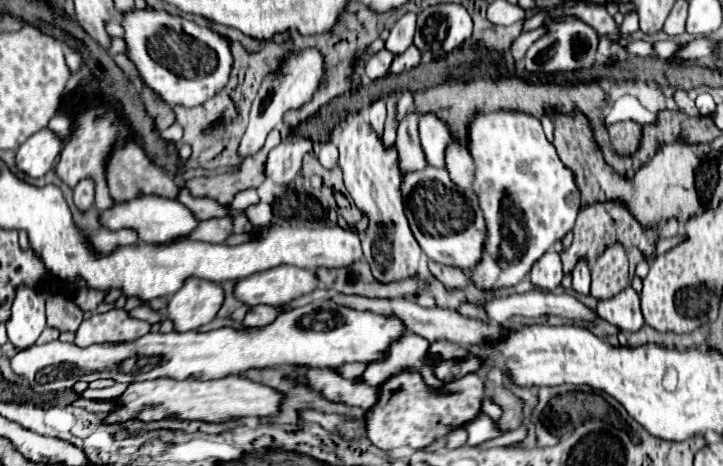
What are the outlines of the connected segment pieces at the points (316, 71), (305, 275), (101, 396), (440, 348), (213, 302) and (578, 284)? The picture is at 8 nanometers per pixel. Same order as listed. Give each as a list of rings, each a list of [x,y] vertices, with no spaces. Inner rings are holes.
[[[306,48],[302,50],[300,54],[290,54],[282,68],[274,74],[270,74],[264,82],[262,82],[262,88],[252,104],[252,112],[250,112],[250,122],[248,122],[248,130],[244,132],[242,140],[240,140],[240,146],[238,146],[238,156],[240,158],[246,158],[246,156],[252,156],[256,154],[268,132],[272,128],[276,128],[284,116],[284,112],[288,112],[290,108],[298,108],[302,106],[306,100],[312,98],[320,78],[322,78],[322,70],[324,70],[324,62],[322,62],[322,56],[318,50],[312,50],[312,48]]]
[[[276,266],[272,270],[256,272],[248,278],[236,280],[232,294],[246,306],[274,306],[310,294],[316,286],[318,278],[314,270],[300,270],[298,266]]]
[[[114,384],[112,388],[104,388],[104,390],[90,390],[86,388],[80,398],[90,398],[90,400],[114,400],[118,398],[122,392],[126,390],[126,384]]]
[[[434,342],[434,344],[430,346],[430,352],[442,354],[444,358],[464,358],[464,356],[468,354],[466,348],[456,346],[456,344],[452,344],[452,342]]]
[[[188,278],[166,306],[166,316],[174,322],[176,332],[198,330],[212,322],[224,302],[224,290],[216,282]]]
[[[580,260],[572,270],[572,290],[590,296],[590,270],[588,270],[588,262],[584,260]]]

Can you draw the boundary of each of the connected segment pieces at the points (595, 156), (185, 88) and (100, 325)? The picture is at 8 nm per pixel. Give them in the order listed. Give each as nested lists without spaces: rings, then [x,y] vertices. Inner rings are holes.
[[[556,114],[554,148],[564,166],[574,174],[576,186],[582,196],[582,206],[616,200],[624,204],[644,228],[656,228],[672,216],[678,222],[686,222],[690,216],[704,210],[700,194],[696,190],[696,166],[700,166],[700,162],[696,162],[698,146],[672,142],[654,158],[650,158],[632,180],[624,180],[604,162],[600,148],[596,146],[596,142],[592,142],[592,132],[588,130],[588,122],[584,122],[584,114]],[[684,170],[688,170],[688,174],[684,174]]]
[[[134,10],[122,16],[128,56],[140,72],[140,80],[170,106],[198,106],[218,94],[230,78],[230,40],[192,20],[172,16],[164,10]]]
[[[112,308],[104,314],[92,314],[86,318],[78,330],[74,344],[80,348],[92,346],[92,344],[118,344],[118,342],[134,342],[140,336],[150,332],[150,324],[144,320],[130,318],[130,314],[124,308]]]

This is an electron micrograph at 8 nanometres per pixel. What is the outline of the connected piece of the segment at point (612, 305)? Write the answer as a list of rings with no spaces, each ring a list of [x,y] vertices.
[[[632,286],[616,294],[614,298],[600,300],[596,306],[600,318],[618,326],[624,332],[636,332],[644,324],[644,316],[640,312],[640,296]]]

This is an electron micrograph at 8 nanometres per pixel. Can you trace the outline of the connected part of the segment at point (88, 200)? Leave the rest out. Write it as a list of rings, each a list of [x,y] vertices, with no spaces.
[[[88,178],[74,188],[74,206],[80,212],[86,212],[92,206],[92,202],[94,202],[94,186],[92,186],[92,180]]]

